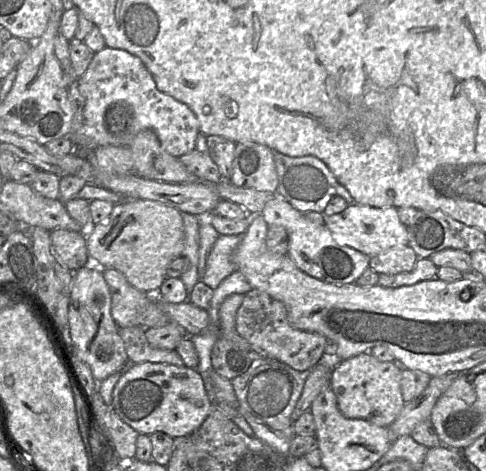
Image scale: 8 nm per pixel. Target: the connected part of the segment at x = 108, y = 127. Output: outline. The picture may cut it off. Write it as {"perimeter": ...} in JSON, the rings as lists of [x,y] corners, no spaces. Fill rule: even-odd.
{"perimeter":[[[105,46],[94,54],[86,72],[78,79],[79,90],[85,98],[83,125],[74,134],[74,152],[85,155],[98,146],[128,146],[137,133],[150,129],[157,135],[162,148],[175,157],[181,157],[195,149],[200,133],[199,121],[184,103],[160,91],[145,64],[133,54]]]}

